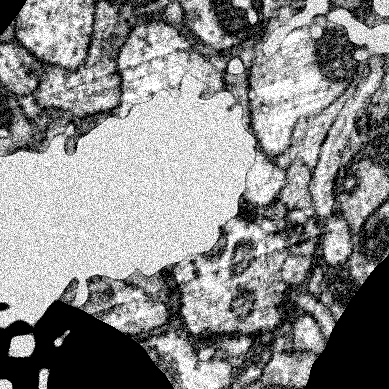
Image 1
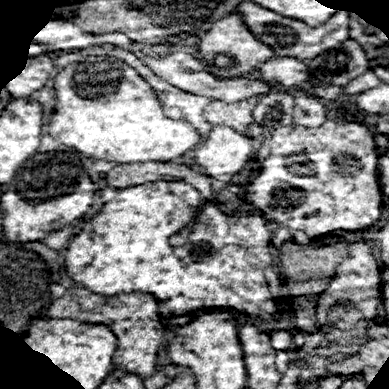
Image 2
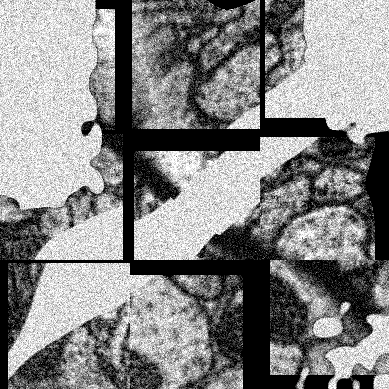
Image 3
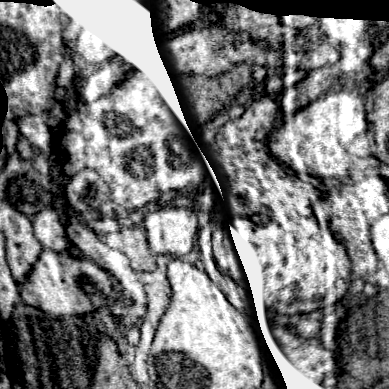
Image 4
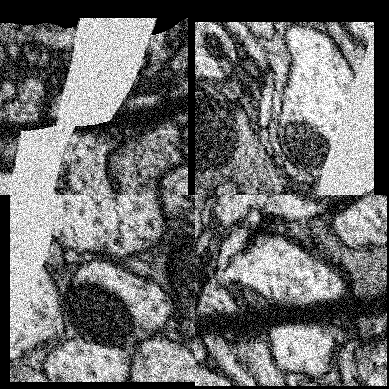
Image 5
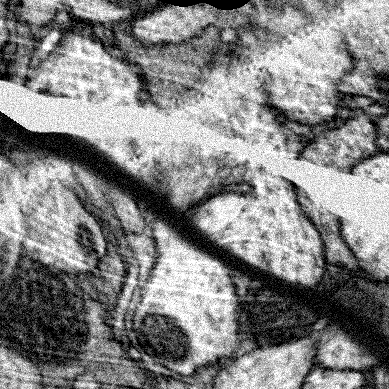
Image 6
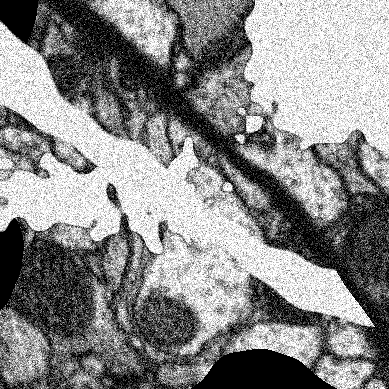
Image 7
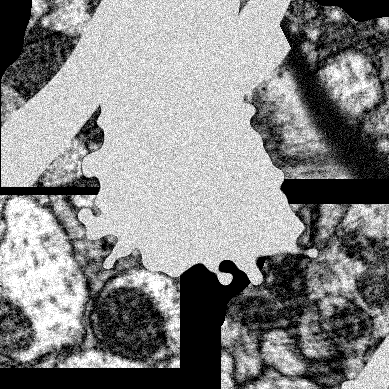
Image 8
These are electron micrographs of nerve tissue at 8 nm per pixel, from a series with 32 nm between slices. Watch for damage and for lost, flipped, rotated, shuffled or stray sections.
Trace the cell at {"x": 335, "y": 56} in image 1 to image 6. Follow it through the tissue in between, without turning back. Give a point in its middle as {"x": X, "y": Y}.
{"x": 185, "y": 316}

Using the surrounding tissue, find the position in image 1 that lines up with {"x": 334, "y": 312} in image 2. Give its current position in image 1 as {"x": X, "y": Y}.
{"x": 96, "y": 288}

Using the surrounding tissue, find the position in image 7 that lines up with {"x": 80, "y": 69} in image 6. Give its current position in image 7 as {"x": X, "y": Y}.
{"x": 123, "y": 13}

